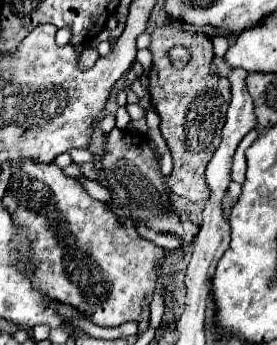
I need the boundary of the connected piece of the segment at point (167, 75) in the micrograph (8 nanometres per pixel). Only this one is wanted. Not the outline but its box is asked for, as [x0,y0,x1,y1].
[149,22,231,202]

